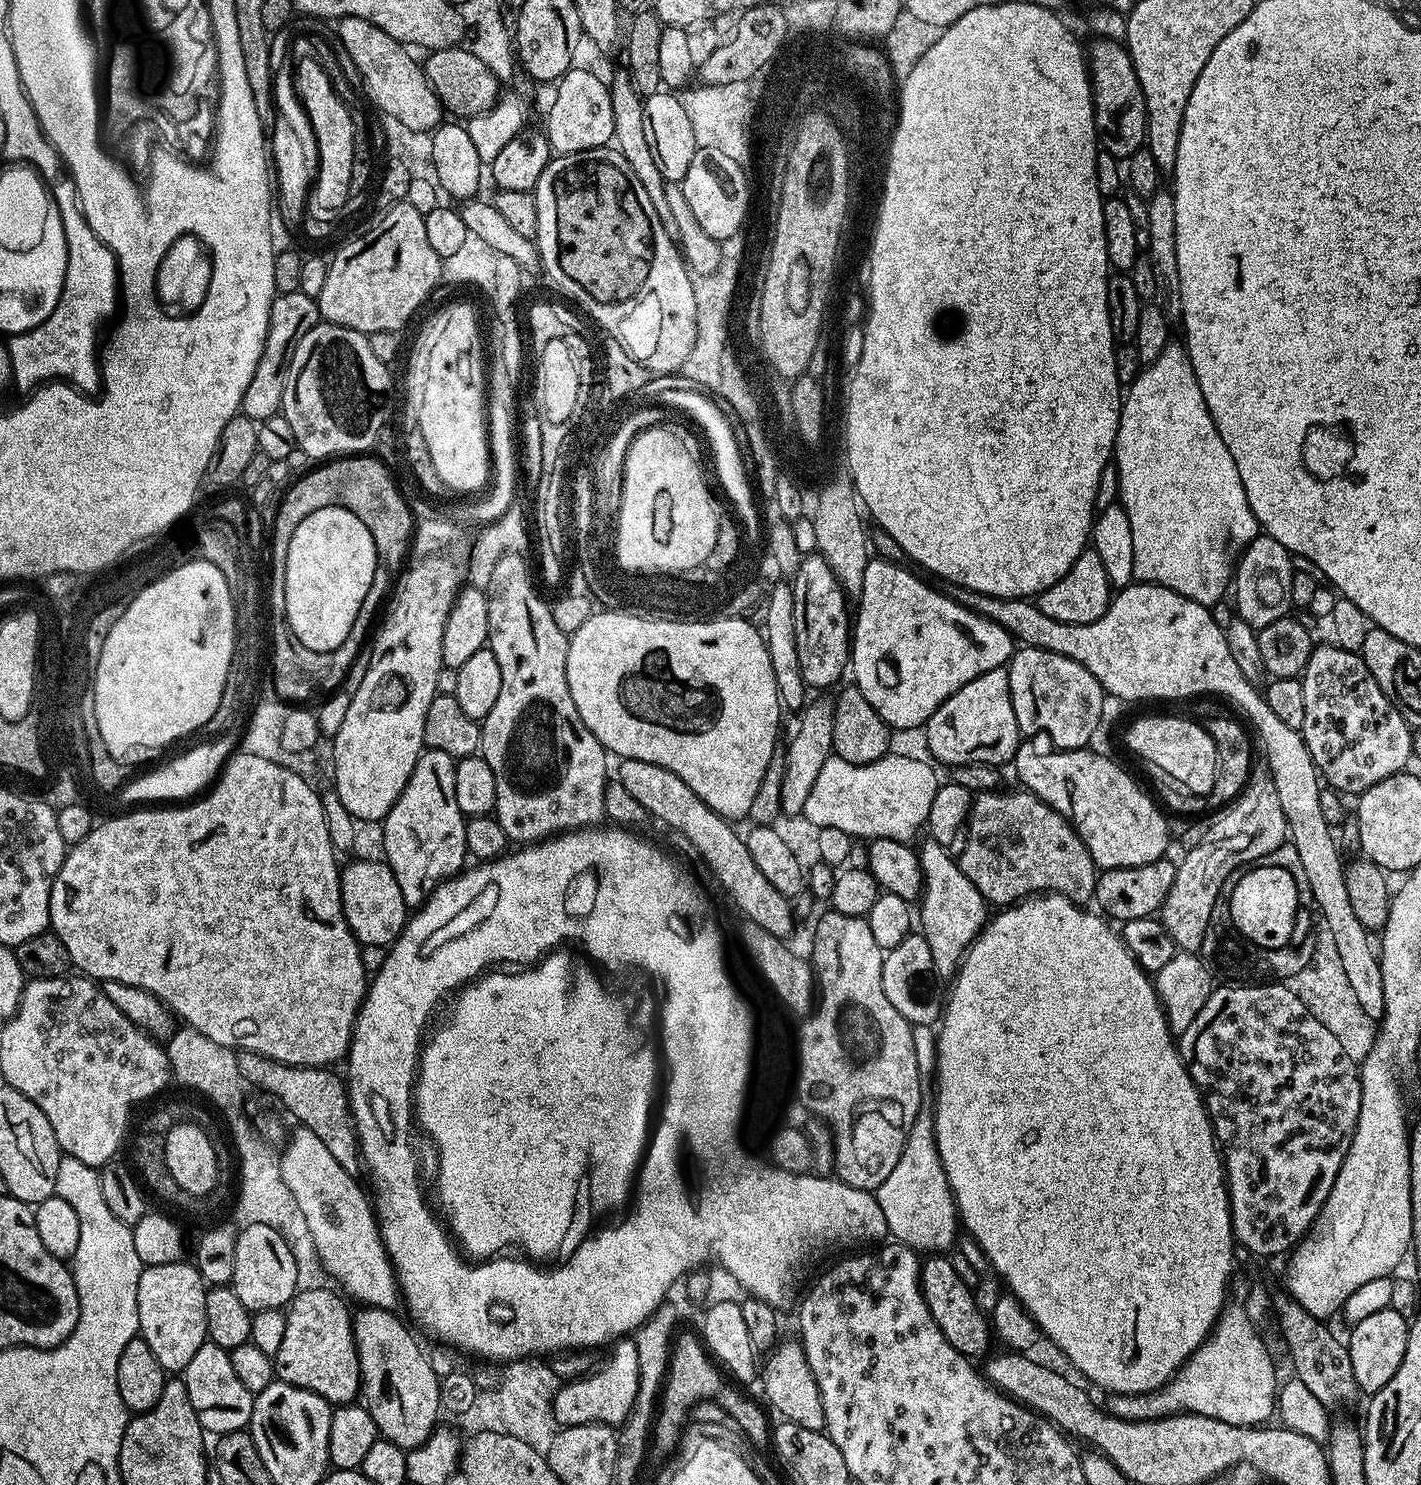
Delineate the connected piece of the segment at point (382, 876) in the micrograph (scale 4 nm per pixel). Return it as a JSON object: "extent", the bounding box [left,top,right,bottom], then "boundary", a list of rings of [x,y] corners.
{"extent":[340,860,410,949],"boundary":[[[356,860],[353,864],[344,864],[340,870],[340,893],[342,894],[342,910],[354,938],[361,946],[368,944],[372,948],[387,949],[400,937],[400,931],[403,930],[408,922],[410,909],[402,898],[402,890],[398,890],[398,882],[394,874],[387,866],[387,863],[376,860]]]}

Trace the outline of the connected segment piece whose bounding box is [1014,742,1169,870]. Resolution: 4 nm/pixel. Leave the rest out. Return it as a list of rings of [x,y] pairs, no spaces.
[[[1021,743],[1014,757],[1016,776],[1023,787],[1046,802],[1062,818],[1072,824],[1073,830],[1082,838],[1090,858],[1094,858],[1097,869],[1129,868],[1146,866],[1155,860],[1165,859],[1168,848],[1168,820],[1161,805],[1151,795],[1147,796],[1136,785],[1136,780],[1124,768],[1115,764],[1112,756],[1103,756],[1089,750],[1051,750],[1052,752],[1032,752],[1031,743]]]

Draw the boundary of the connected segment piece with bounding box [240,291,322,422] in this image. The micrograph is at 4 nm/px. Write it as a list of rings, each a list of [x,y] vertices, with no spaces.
[[[282,292],[273,299],[268,319],[268,333],[262,350],[262,358],[258,358],[258,366],[254,370],[254,378],[250,378],[250,386],[246,386],[246,394],[240,403],[240,412],[251,420],[263,422],[282,409],[282,394],[286,390],[286,374],[290,362],[294,358],[294,350],[310,330],[321,323],[319,303],[304,292]]]

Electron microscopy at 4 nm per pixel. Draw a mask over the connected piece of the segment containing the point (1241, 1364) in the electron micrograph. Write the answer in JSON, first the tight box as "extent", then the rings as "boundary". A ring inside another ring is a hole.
{"extent":[1204,1301,1280,1427],"boundary":[[[1231,1301],[1220,1313],[1211,1335],[1204,1342],[1208,1360],[1224,1360],[1224,1372],[1208,1372],[1208,1412],[1204,1417],[1240,1427],[1263,1425],[1276,1410],[1280,1381],[1262,1339],[1259,1338],[1245,1308]]]}

